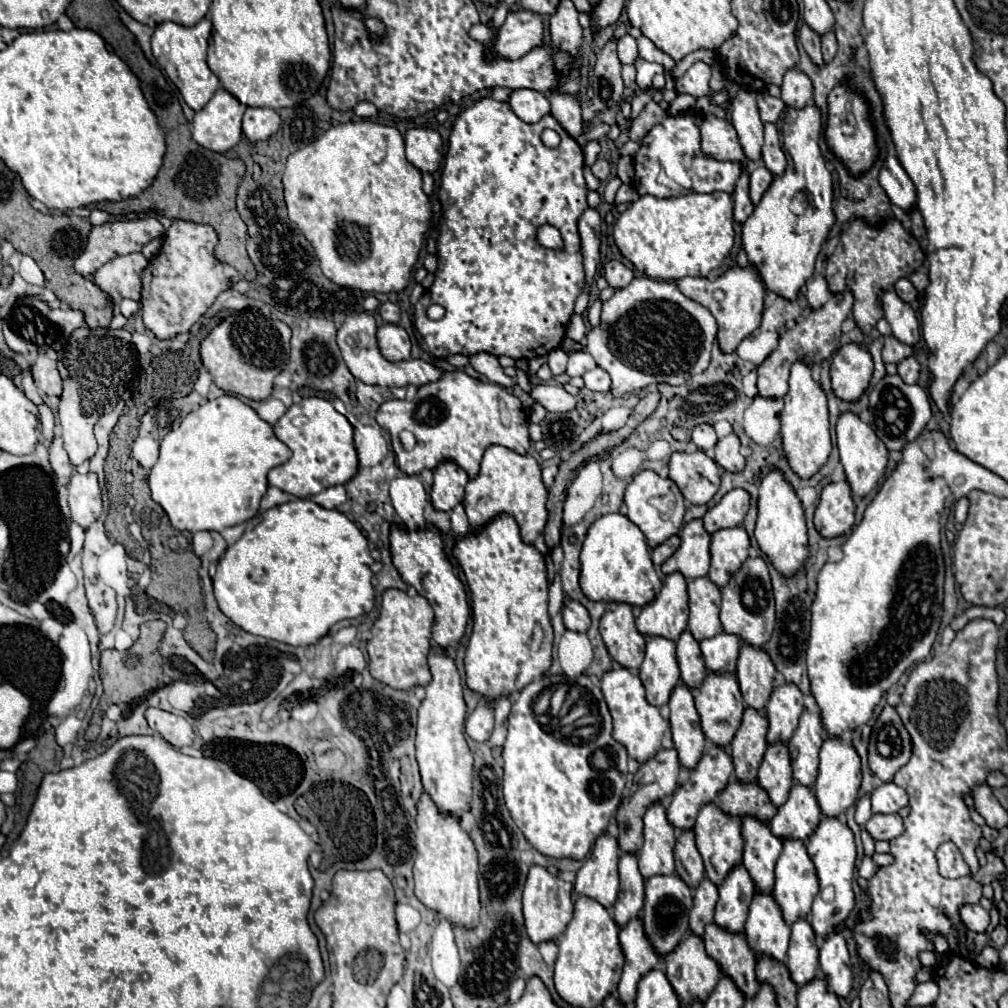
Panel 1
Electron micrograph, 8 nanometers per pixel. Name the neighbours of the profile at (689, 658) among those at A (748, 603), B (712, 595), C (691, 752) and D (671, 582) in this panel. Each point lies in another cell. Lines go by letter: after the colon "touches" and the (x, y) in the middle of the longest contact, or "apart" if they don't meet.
A: apart
B: touches (693, 636)
C: touches (686, 684)
D: touches (680, 634)

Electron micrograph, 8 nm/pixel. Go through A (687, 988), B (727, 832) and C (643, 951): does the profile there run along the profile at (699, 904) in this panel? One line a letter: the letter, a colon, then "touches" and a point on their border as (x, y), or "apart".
A: touches (695, 933)
B: touches (711, 880)
C: apart

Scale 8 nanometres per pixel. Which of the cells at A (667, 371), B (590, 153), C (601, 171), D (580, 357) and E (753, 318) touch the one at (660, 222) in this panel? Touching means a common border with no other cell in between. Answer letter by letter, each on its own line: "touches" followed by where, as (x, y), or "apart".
A: touches (659, 279)
B: apart
C: apart
D: apart
E: touches (692, 276)

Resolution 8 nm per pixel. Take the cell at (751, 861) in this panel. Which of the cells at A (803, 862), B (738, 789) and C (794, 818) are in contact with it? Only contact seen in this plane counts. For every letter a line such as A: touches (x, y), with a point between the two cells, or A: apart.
A: touches (775, 866)
B: touches (757, 817)
C: touches (774, 833)

